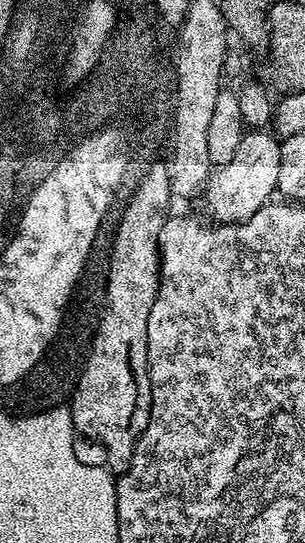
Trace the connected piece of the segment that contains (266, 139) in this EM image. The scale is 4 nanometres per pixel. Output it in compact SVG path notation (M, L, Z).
M252 129L238 143L237 152L230 161L215 168L206 184L208 207L220 221L249 219L259 207L265 206L278 188L278 170L281 165L279 140L267 130Z

